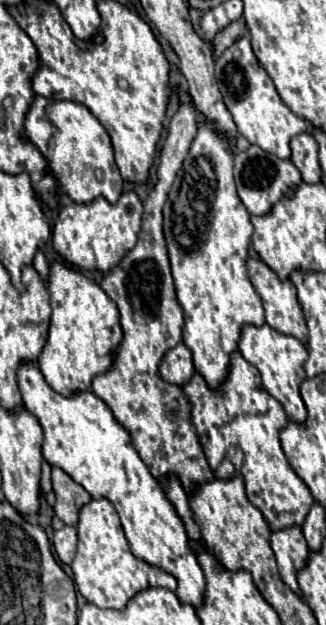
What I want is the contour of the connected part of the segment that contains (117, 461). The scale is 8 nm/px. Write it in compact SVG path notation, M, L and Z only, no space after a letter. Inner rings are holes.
M22 361L16 377L26 409L38 417L44 429L42 453L46 461L66 471L92 497L106 497L120 515L130 551L138 559L174 575L178 579L176 595L180 601L198 607L206 581L196 555L188 545L184 523L136 453L128 431L114 419L106 403L92 391L80 391L70 397L56 393L46 385L40 369L32 361Z

